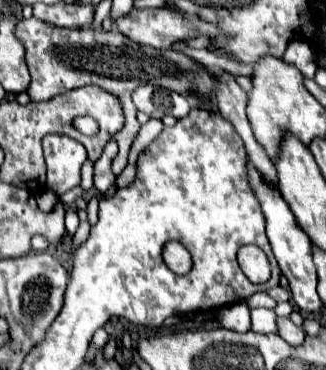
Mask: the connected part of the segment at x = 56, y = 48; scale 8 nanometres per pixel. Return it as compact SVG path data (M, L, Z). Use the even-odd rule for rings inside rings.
M21 19L17 23L17 37L27 49L27 67L31 73L31 85L27 93L31 95L31 101L49 101L55 95L67 93L71 89L95 83L101 89L115 93L125 109L125 127L121 133L113 135L119 143L119 155L113 161L113 173L121 175L121 171L127 167L127 155L133 145L133 139L139 133L139 121L137 121L137 108L132 101L132 93L141 85L157 85L157 87L169 87L181 95L213 95L217 85L217 75L209 73L205 67L201 67L195 59L185 55L179 49L153 49L145 45L137 45L129 41L123 33L115 31L95 31L95 29L59 29L47 23L41 23L39 19Z

